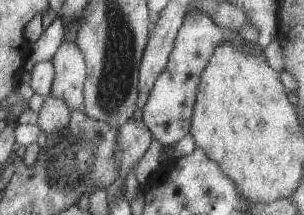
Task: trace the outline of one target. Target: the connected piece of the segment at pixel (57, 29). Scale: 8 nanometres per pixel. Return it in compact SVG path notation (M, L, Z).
M57 17L50 26L43 31L41 38L31 46L31 54L29 54L29 58L25 60L25 64L23 64L25 72L30 74L38 62L50 61L53 56L55 56L61 43L64 42L65 33L64 22Z

